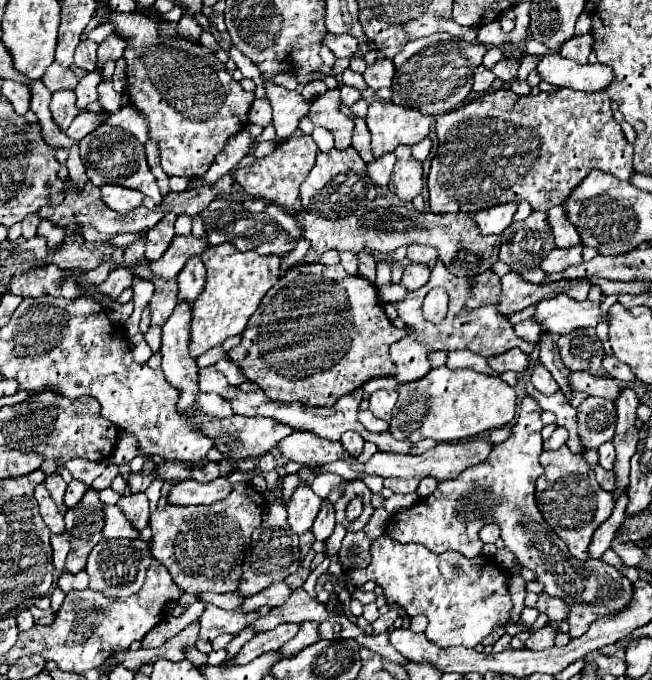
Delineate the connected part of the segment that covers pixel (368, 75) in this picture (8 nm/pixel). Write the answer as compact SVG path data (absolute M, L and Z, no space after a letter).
M376 59L376 63L368 65L364 71L364 79L370 89L378 91L380 87L390 87L394 77L394 63L390 59Z

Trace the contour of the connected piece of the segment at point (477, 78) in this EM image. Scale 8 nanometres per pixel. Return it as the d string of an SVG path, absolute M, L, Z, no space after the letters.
M484 65L474 69L474 91L476 93L486 93L491 88L492 81L494 81L494 73L486 69Z

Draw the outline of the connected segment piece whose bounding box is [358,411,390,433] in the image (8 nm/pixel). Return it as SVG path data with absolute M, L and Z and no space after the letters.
M360 411L360 415L358 415L358 419L360 419L360 423L368 429L368 431L388 431L388 423L386 421L382 421L382 419L378 419L374 413L370 413L370 411Z

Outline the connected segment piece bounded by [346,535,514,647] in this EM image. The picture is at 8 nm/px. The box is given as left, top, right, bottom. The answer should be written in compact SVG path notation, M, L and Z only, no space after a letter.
M380 535L370 551L370 567L350 571L346 577L358 587L372 579L384 589L386 603L404 607L410 617L426 615L430 621L426 637L438 647L476 647L496 625L514 623L510 619L512 599L508 593L506 571L502 571L486 555L472 559L466 559L454 551L436 555L422 545L398 543L386 535Z

